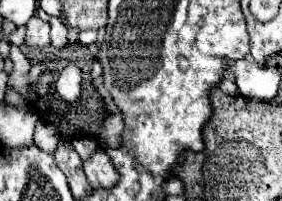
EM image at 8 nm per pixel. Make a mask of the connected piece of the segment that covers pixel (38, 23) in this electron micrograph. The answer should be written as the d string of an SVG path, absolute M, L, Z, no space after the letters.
M33 16L27 22L27 44L31 46L47 46L49 44L49 24L39 16Z

